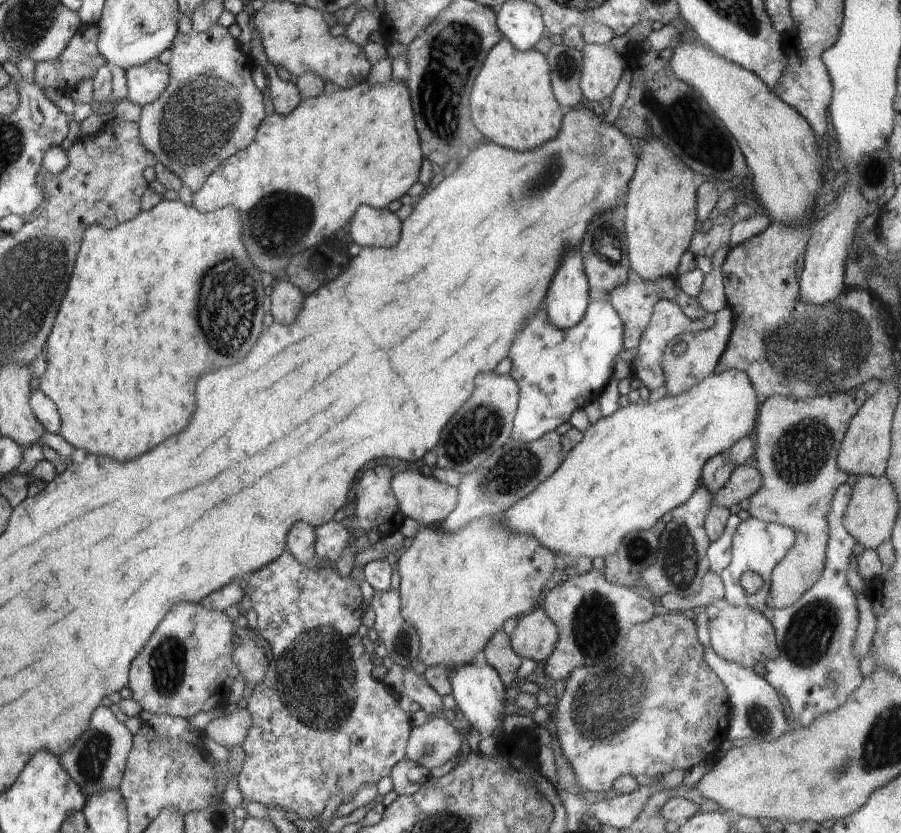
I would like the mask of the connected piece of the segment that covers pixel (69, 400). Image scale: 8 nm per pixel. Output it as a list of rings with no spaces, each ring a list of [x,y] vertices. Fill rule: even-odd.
[[[160,199],[150,210],[140,210],[138,216],[110,230],[102,228],[100,224],[92,224],[90,228],[86,228],[85,235],[82,236],[80,254],[77,255],[76,266],[73,268],[74,276],[70,278],[70,292],[66,292],[66,300],[62,300],[62,312],[58,312],[58,324],[54,324],[54,332],[50,334],[46,346],[48,368],[40,377],[39,385],[39,389],[57,404],[58,412],[61,413],[59,434],[76,450],[82,449],[90,454],[104,452],[108,456],[118,456],[118,460],[132,460],[144,454],[152,446],[160,444],[164,438],[178,434],[190,422],[190,416],[194,412],[194,384],[202,374],[234,364],[234,360],[240,360],[252,348],[258,334],[262,332],[264,286],[260,272],[250,260],[246,246],[240,238],[240,228],[242,228],[240,212],[232,204],[202,214],[196,208],[182,204],[180,199],[176,201]]]

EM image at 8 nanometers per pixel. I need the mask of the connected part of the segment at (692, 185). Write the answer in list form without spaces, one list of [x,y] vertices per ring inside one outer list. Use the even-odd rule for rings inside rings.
[[[644,136],[638,166],[626,194],[626,258],[642,280],[676,277],[682,254],[689,249],[694,236],[696,216],[697,175],[682,160],[664,148],[658,138]]]

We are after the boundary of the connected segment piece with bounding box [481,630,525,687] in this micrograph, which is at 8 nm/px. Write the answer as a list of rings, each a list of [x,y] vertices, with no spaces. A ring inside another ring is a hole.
[[[498,630],[490,638],[481,659],[485,664],[496,670],[500,680],[506,687],[515,686],[516,682],[518,682],[516,677],[518,667],[525,662],[512,650],[510,638],[503,630]]]

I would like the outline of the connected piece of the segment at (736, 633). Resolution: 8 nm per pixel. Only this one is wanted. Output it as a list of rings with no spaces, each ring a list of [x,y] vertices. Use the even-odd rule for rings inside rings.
[[[725,602],[718,605],[720,607],[718,615],[708,622],[708,636],[712,650],[717,652],[720,658],[752,670],[757,662],[764,664],[766,660],[778,658],[775,630],[764,614],[748,606],[734,606]]]

